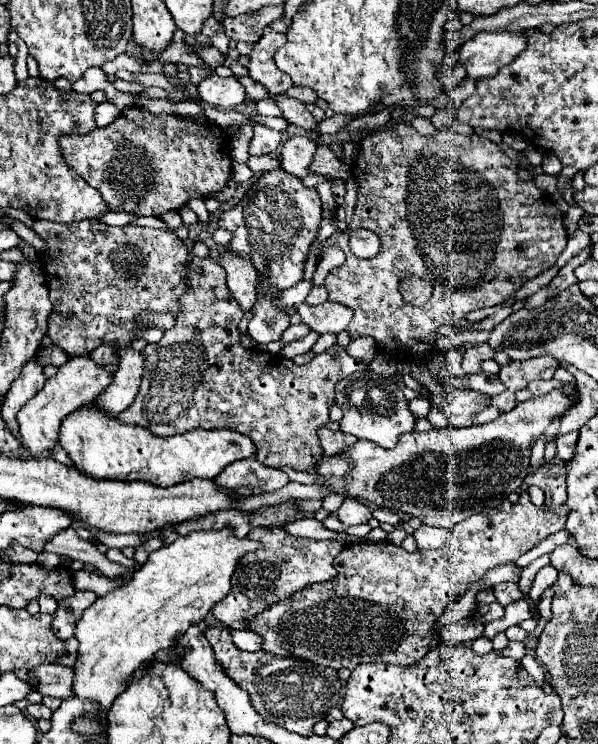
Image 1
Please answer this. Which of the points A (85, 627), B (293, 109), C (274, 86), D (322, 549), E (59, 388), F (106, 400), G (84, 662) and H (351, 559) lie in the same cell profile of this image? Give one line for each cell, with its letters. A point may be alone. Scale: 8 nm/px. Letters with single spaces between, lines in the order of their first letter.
A G
B
C
D
E
F
H

